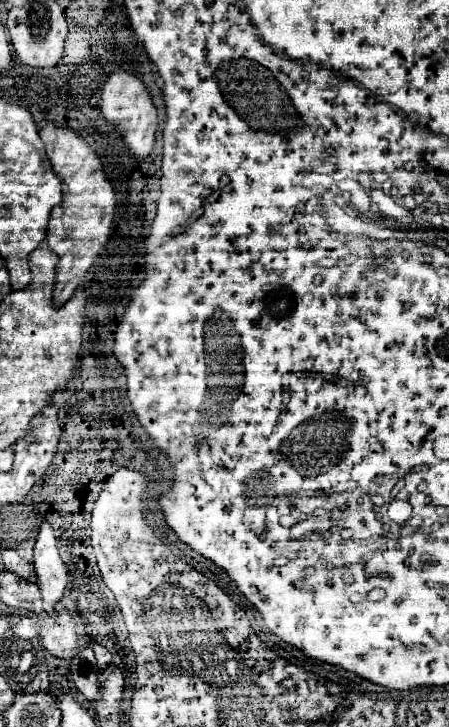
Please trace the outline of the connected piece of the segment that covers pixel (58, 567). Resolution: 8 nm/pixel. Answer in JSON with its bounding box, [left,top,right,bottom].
[33,523,67,615]

